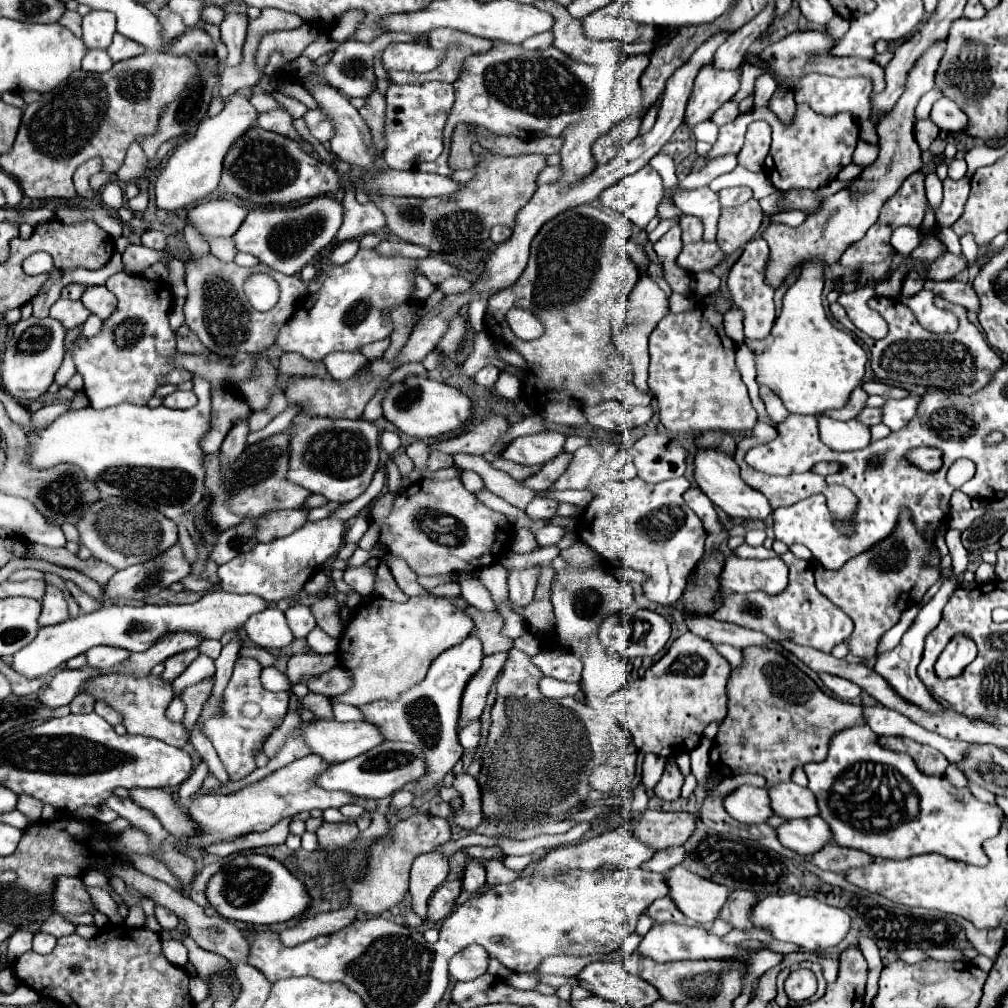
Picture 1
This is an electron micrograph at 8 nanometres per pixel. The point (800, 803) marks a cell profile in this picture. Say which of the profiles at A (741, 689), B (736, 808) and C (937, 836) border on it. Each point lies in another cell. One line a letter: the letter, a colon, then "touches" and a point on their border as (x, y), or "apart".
A: touches (778, 783)
B: touches (769, 801)
C: touches (814, 798)

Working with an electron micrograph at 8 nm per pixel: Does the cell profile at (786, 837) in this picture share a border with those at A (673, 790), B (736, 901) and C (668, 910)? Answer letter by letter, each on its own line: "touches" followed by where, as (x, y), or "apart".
A: apart
B: apart
C: apart

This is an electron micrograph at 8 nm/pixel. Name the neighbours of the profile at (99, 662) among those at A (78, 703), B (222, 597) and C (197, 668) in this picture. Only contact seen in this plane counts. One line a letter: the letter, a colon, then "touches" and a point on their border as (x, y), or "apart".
A: apart
B: touches (108, 646)
C: apart

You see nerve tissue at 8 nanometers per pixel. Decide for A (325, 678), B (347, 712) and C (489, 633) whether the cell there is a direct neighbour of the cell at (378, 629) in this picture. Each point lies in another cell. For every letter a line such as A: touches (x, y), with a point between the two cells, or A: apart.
A: touches (351, 679)
B: touches (346, 703)
C: touches (472, 619)

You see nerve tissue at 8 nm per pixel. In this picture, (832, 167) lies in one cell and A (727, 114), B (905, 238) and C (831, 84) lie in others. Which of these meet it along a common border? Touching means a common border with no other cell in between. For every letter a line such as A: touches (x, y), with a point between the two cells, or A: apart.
A: touches (730, 121)
B: apart
C: touches (830, 114)

